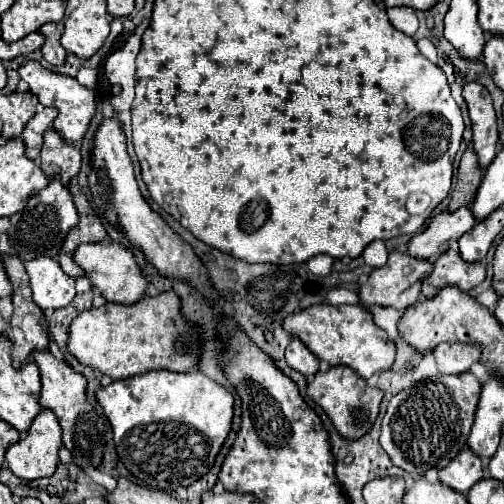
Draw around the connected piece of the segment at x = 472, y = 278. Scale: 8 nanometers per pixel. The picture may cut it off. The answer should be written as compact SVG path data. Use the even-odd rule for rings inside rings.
M446 250L436 262L432 274L422 282L422 294L432 298L440 288L456 286L462 292L476 288L486 278L484 264L468 264L460 258L458 250Z

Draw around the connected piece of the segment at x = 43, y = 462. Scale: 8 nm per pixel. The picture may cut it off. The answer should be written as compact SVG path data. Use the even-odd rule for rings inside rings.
M42 408L40 414L34 418L30 430L26 432L24 438L18 442L10 444L6 450L6 462L8 468L24 480L36 480L36 478L46 478L52 476L56 466L58 466L58 448L62 444L62 432L58 426L58 420L50 408Z

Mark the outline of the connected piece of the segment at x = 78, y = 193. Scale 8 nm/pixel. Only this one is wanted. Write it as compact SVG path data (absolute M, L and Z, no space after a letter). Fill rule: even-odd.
M70 180L70 186L68 186L70 194L72 194L72 200L76 204L76 210L78 210L78 216L80 216L80 222L68 232L60 252L58 252L58 264L60 268L68 274L68 276L84 276L82 268L74 264L72 260L72 254L74 250L82 244L82 242L100 242L104 236L106 236L106 230L102 226L102 222L98 220L98 216L92 212L92 208L88 206L88 200L86 196L82 194L82 188L76 180Z

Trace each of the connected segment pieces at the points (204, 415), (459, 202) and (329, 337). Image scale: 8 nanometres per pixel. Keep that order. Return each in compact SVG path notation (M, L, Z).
M154 370L126 380L118 380L106 388L100 388L96 392L96 400L102 406L106 418L110 420L116 452L124 462L124 466L150 488L166 492L176 490L180 482L182 486L190 486L194 480L206 474L206 470L210 468L210 464L214 464L214 458L230 432L234 416L232 394L198 370L186 374L170 370Z
M468 148L460 160L460 166L458 166L456 188L450 194L448 212L454 212L462 206L470 206L480 182L482 182L482 168L478 166L478 158L476 158L474 150Z
M314 304L310 308L286 316L282 328L290 336L300 338L318 360L326 360L330 366L340 366L340 364L350 366L362 378L370 378L378 370L388 370L394 362L394 354L396 354L394 342L388 338L388 334L382 328L374 324L372 314L360 304L356 306Z

